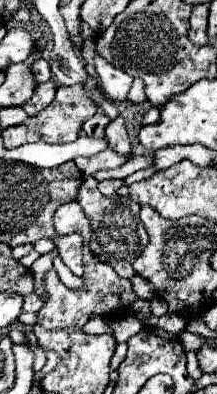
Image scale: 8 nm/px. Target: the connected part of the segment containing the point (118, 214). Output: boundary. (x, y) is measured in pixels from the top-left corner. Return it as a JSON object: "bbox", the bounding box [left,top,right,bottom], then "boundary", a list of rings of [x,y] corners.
{"bbox":[77,177,149,279],"boundary":[[[85,177],[79,195],[77,195],[79,205],[83,207],[85,215],[91,221],[93,227],[93,235],[91,235],[91,251],[99,261],[109,263],[115,273],[123,279],[131,279],[135,275],[133,271],[133,261],[135,257],[139,257],[139,253],[143,253],[143,249],[147,247],[149,235],[143,227],[143,223],[139,221],[139,211],[141,207],[131,201],[131,199],[123,199],[123,197],[103,197],[97,189],[97,181],[93,177]]]}

